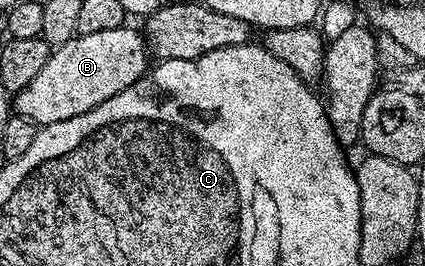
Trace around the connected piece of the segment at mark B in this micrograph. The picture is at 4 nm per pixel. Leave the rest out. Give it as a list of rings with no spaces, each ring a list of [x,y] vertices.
[[[132,25],[106,29],[104,33],[78,34],[50,54],[47,65],[27,89],[16,92],[16,114],[36,125],[67,121],[103,105],[115,93],[123,93],[123,89],[146,78],[150,67],[151,52],[144,34]]]

